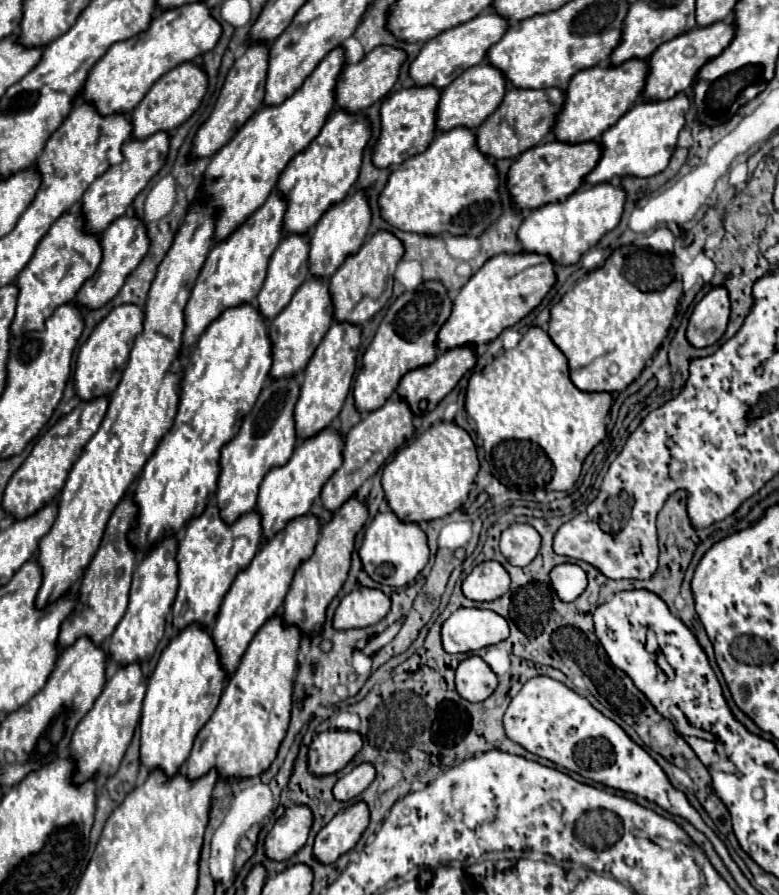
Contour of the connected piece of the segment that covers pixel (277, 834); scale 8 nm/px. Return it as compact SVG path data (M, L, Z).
M297 804L287 808L265 838L265 854L271 860L291 858L307 842L311 824L313 824L313 814L309 806Z

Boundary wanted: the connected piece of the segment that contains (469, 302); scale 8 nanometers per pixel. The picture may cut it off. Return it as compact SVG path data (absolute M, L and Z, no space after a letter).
M499 254L483 264L483 268L471 276L453 300L449 320L443 324L437 336L437 348L449 350L459 346L479 346L495 340L505 328L525 318L555 284L553 262L541 254Z

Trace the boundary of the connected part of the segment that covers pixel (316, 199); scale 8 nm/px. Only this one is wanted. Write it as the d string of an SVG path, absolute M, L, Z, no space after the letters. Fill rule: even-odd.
M335 110L321 128L319 136L309 144L309 148L303 154L297 154L285 166L275 188L287 204L283 216L285 234L307 234L331 206L347 198L357 182L363 150L369 142L369 136L371 130L365 116Z

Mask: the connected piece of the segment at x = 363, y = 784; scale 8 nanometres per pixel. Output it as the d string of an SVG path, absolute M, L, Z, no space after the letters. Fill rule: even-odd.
M363 762L359 766L355 766L349 774L341 776L333 788L333 794L337 796L337 800L349 802L351 798L359 796L375 778L375 768L369 762Z

